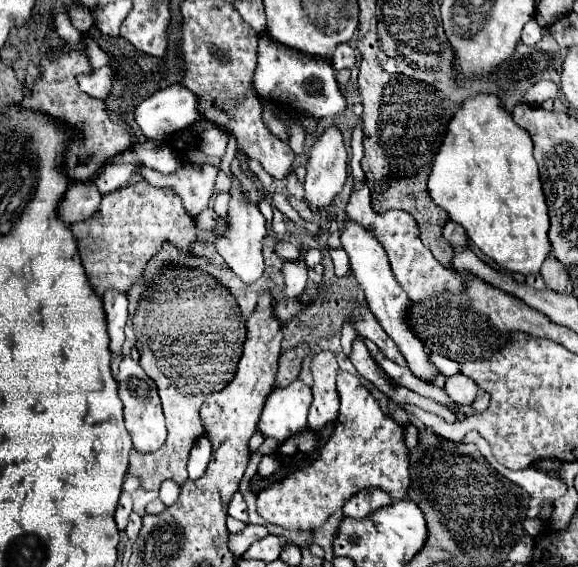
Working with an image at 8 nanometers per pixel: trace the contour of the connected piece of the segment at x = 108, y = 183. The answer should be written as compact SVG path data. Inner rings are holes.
M140 163L136 165L110 165L110 167L102 167L100 173L94 175L94 185L98 187L98 191L110 193L122 185L126 185L130 181L130 177L134 175L134 169L140 167Z

